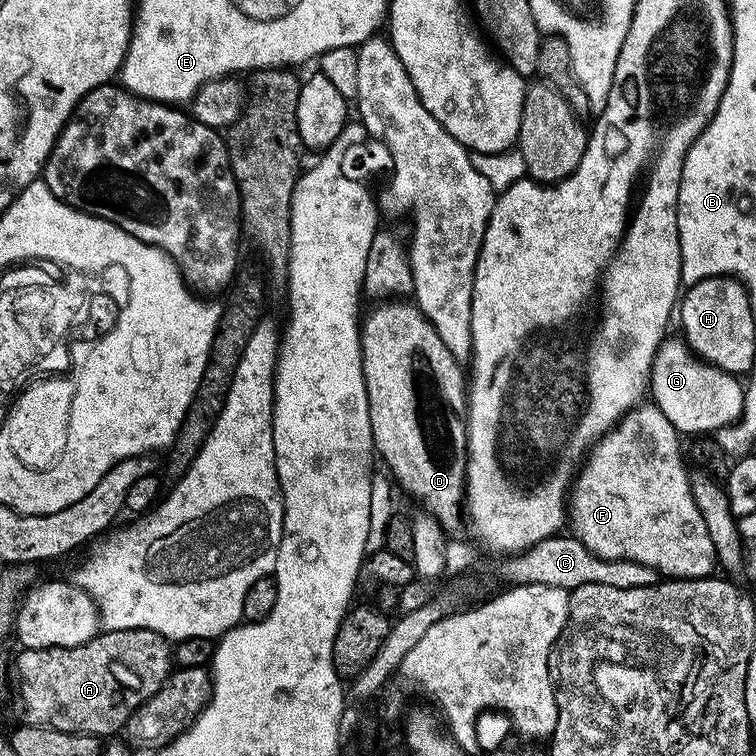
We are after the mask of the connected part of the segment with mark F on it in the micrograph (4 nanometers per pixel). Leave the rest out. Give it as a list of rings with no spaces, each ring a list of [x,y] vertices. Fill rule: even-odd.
[[[641,402],[637,404],[632,411],[627,412],[612,431],[601,436],[600,439],[592,445],[590,455],[583,461],[582,467],[575,477],[570,489],[570,503],[566,508],[566,520],[570,525],[571,535],[579,539],[585,544],[589,551],[596,556],[600,556],[602,559],[626,559],[630,562],[641,563],[642,566],[653,568],[655,572],[664,578],[702,580],[705,576],[713,575],[714,569],[712,569],[712,567],[717,567],[718,564],[716,551],[710,542],[710,534],[706,530],[706,522],[694,502],[690,472],[684,469],[684,456],[680,453],[679,439],[681,440],[681,437],[678,435],[676,427],[672,425],[670,418],[666,418],[666,414],[662,414],[662,410],[656,403]]]

